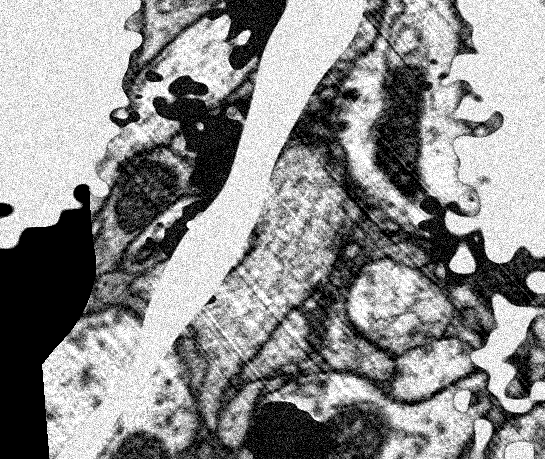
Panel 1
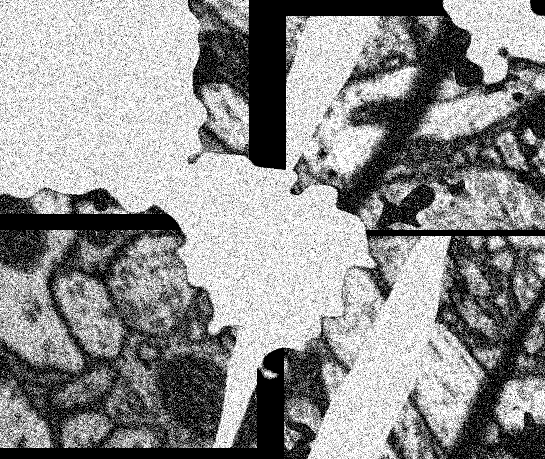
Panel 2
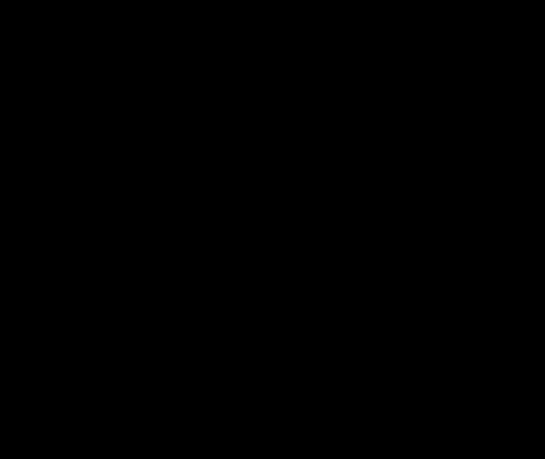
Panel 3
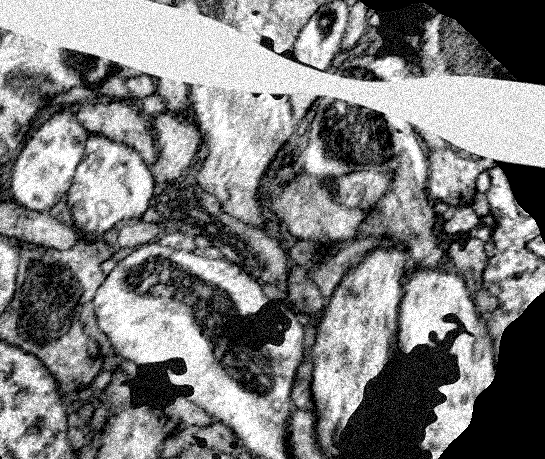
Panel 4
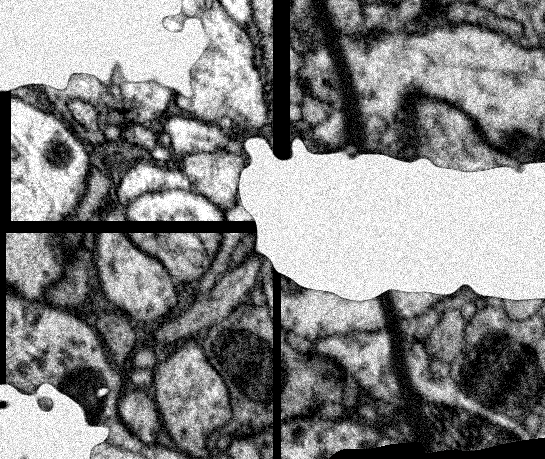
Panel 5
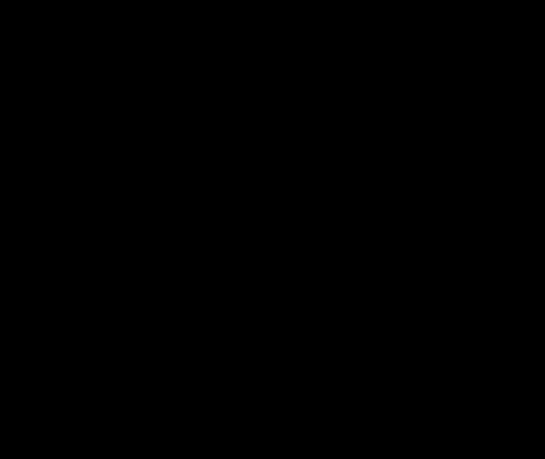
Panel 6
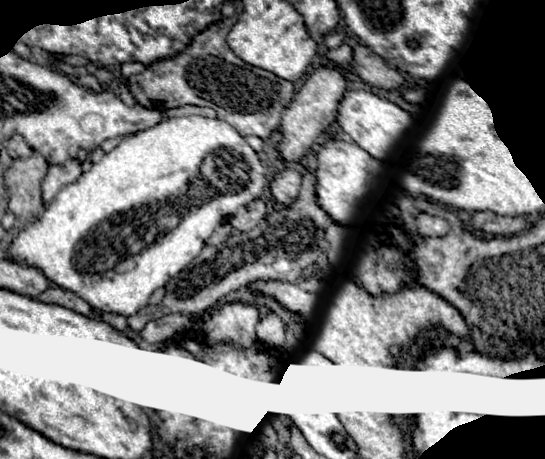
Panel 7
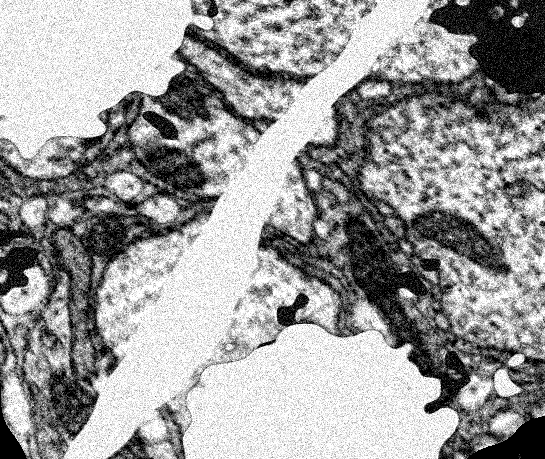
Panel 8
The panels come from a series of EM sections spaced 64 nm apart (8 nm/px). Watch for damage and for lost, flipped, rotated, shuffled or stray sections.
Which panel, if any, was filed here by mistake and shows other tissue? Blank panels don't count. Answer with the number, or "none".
8

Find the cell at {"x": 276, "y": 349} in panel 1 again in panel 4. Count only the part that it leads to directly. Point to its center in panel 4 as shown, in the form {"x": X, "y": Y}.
{"x": 178, "y": 136}

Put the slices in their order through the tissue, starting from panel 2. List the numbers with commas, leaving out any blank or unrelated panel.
2, 1, 4, 7, 5

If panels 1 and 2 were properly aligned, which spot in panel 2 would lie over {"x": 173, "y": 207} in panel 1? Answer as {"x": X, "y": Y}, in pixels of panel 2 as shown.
{"x": 230, "y": 98}

